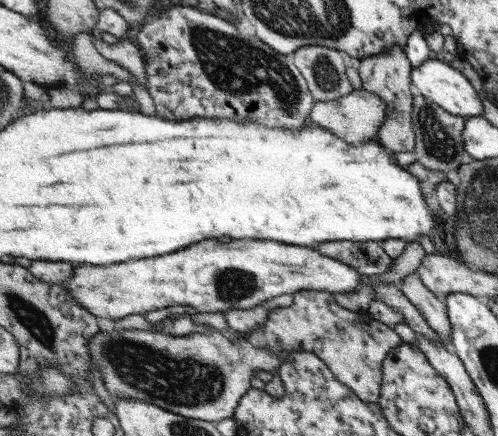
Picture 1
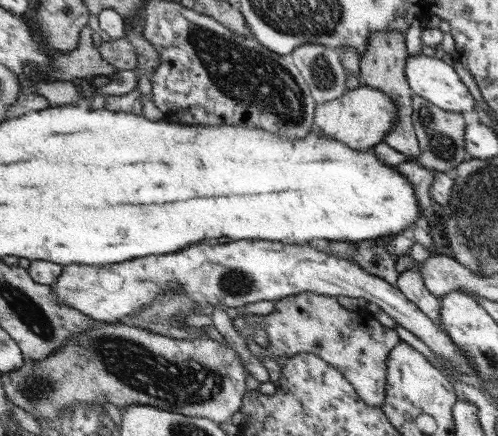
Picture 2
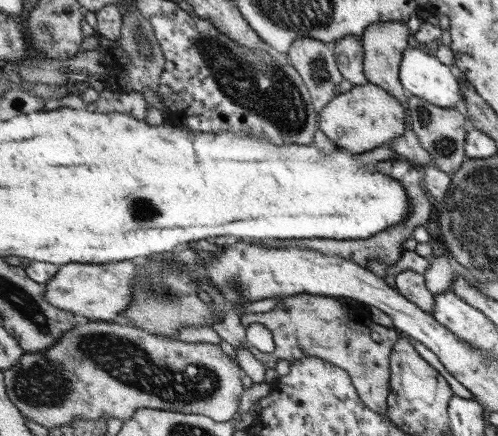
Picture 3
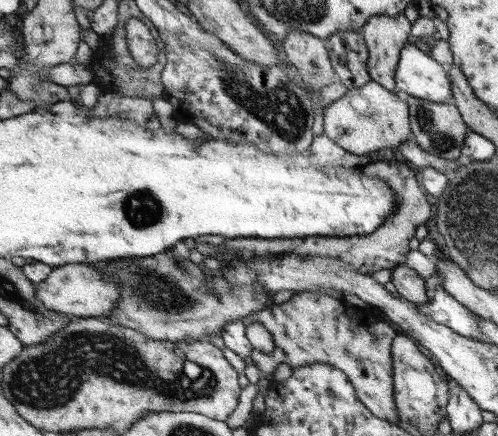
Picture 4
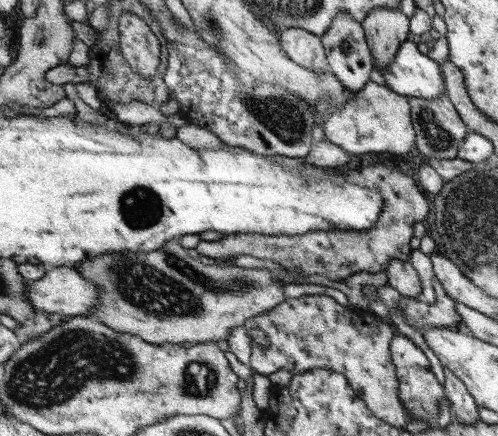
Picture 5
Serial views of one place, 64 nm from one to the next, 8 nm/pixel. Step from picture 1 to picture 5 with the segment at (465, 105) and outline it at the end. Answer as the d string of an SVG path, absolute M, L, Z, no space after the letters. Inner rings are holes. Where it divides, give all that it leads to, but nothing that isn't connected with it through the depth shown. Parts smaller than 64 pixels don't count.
M405 42L385 72L385 82L401 96L429 98L447 96L445 74L441 66L429 58L419 42Z

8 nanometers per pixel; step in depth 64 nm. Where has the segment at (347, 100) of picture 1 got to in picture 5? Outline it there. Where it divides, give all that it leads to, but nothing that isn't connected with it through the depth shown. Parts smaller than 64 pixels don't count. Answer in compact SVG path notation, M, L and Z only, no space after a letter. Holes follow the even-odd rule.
M369 82L357 96L343 106L331 108L325 122L325 136L327 140L335 142L343 150L351 154L365 154L365 152L389 152L389 154L407 154L413 152L417 146L417 130L413 126L413 106L409 96L401 96L391 90L387 84Z

